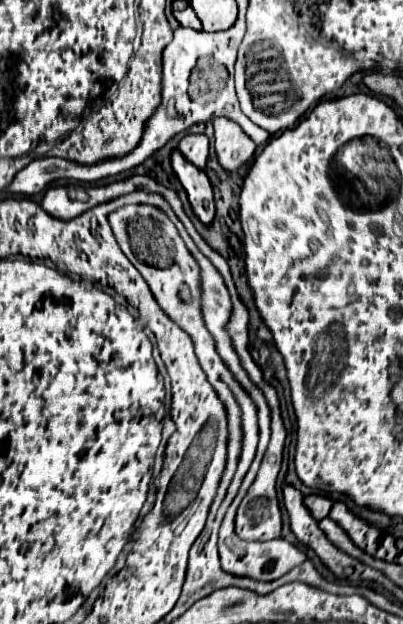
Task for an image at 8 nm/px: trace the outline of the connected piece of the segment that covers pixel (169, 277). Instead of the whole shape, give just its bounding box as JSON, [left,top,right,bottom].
[110,204,232,390]

